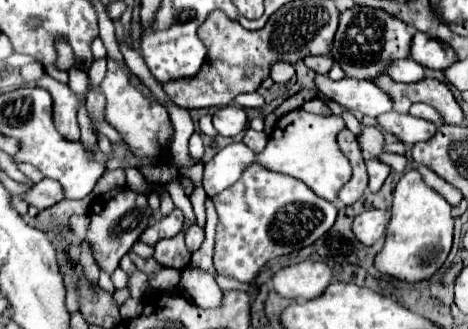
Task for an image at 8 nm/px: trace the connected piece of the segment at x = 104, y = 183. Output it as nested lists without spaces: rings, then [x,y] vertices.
[[[114,168],[114,170],[104,170],[104,174],[98,178],[94,190],[90,192],[90,196],[94,194],[102,194],[102,192],[108,192],[116,186],[126,186],[126,176],[124,176],[124,170],[122,168]]]

